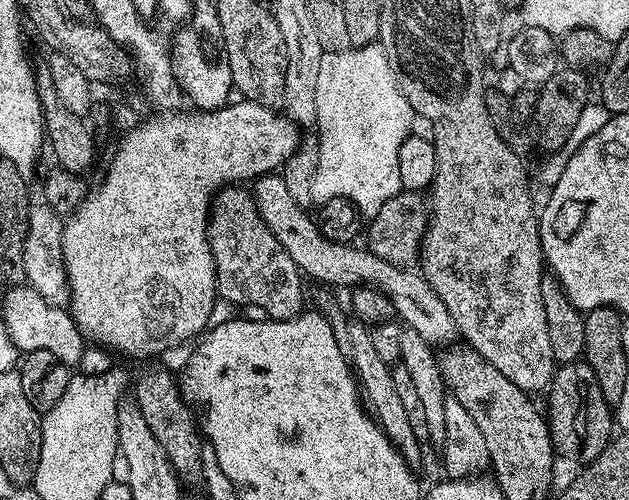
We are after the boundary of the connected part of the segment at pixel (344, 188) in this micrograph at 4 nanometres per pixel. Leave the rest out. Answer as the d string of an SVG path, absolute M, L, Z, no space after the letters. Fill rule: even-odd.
M380 43L363 44L361 49L344 55L326 51L320 63L316 131L321 131L321 144L316 145L319 164L312 187L314 205L325 204L331 198L347 198L361 212L371 218L397 192L402 191L399 182L399 146L411 135L409 127L415 115L413 107L401 93L389 65L387 54Z

